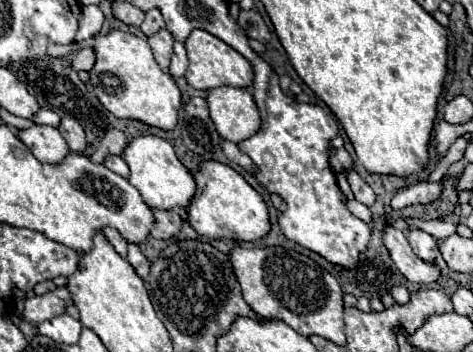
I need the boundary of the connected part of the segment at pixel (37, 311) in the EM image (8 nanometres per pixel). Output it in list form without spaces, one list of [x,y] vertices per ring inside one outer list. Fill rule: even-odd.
[[[57,288],[53,292],[47,292],[43,296],[31,296],[25,300],[25,310],[21,314],[23,320],[27,320],[31,326],[39,326],[45,320],[51,320],[65,312],[65,306],[71,304],[71,294],[67,288]]]

